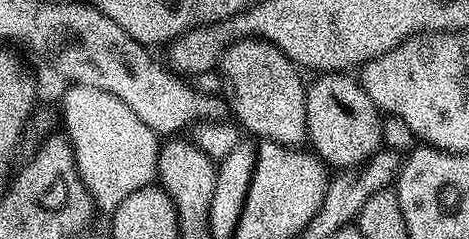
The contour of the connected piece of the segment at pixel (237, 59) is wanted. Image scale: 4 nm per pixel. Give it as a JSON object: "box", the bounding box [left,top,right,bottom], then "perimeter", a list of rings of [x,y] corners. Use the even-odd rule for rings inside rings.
{"box":[220,38,307,148],"perimeter":[[[244,38],[241,42],[229,46],[228,49],[222,54],[222,61],[220,63],[220,82],[223,87],[227,86],[230,89],[230,106],[234,109],[234,114],[238,117],[236,119],[237,125],[241,127],[243,131],[245,129],[248,133],[247,135],[253,136],[258,140],[265,140],[267,142],[278,142],[281,146],[289,146],[291,148],[298,148],[307,141],[306,136],[306,86],[300,75],[299,67],[295,66],[290,59],[284,56],[284,52],[280,52],[271,44],[271,42],[263,42],[260,38]]]}

